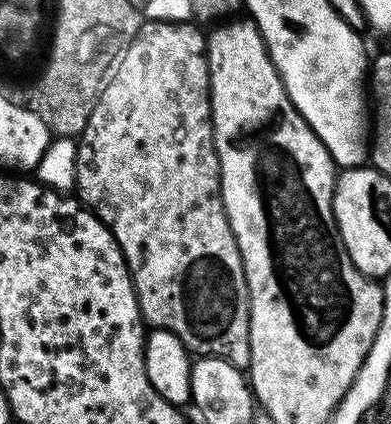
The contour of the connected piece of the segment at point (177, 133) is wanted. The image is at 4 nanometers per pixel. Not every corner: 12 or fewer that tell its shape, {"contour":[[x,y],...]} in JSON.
{"contour":[[141,22],[75,194],[141,316],[252,362],[206,35]]}

